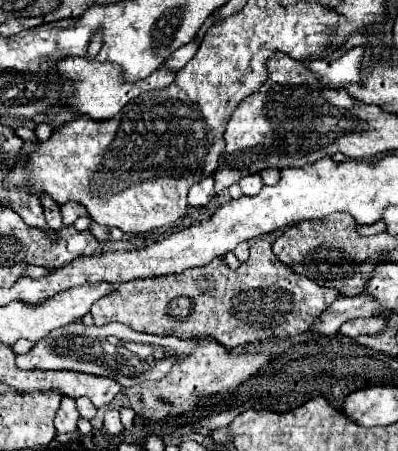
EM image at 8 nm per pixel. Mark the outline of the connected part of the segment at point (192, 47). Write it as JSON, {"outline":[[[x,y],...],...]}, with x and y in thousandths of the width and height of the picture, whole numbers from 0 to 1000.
{"outline":[[[503,84],[477,89],[477,93],[472,93],[472,98],[462,98],[457,106],[447,106],[447,111],[427,124],[427,133],[417,133],[417,146],[422,146],[427,155],[452,155],[452,151],[457,151],[457,146],[467,146],[467,142],[472,142],[472,133],[492,120],[497,102],[503,102]]]}

